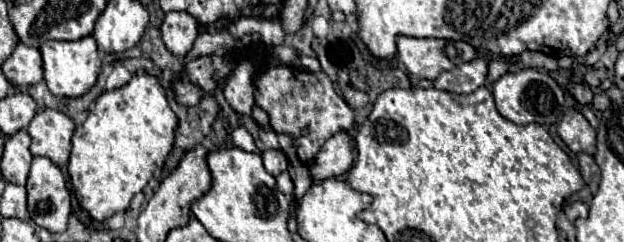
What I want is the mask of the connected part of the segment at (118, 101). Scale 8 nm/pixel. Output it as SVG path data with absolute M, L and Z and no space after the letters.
M136 73L124 87L104 91L96 99L94 109L90 111L86 121L80 127L76 127L72 137L68 175L82 209L86 209L90 217L96 221L104 221L118 211L126 211L130 207L132 197L148 185L156 167L162 167L168 153L172 151L176 127L178 127L178 117L170 109L166 91L154 75Z

